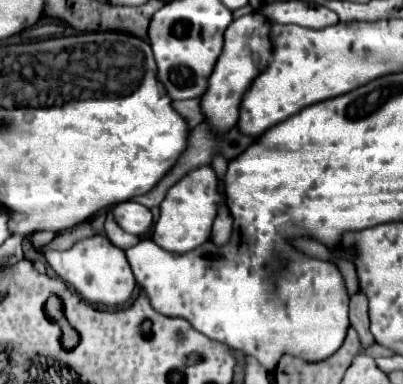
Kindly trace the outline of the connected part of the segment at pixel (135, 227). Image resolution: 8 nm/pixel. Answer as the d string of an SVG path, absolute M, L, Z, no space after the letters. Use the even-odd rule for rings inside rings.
M132 200L120 202L120 204L112 206L110 212L114 214L114 220L126 232L130 232L134 236L142 236L152 226L152 214L150 214L150 210L146 206L140 206L138 202L132 202Z

